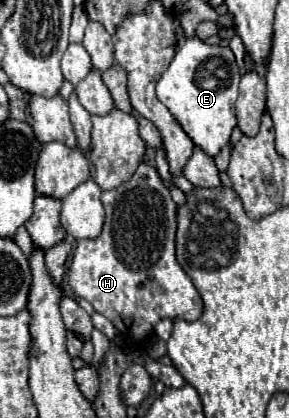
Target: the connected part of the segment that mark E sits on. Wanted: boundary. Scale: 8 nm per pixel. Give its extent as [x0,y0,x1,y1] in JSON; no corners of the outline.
[157,37,239,157]

